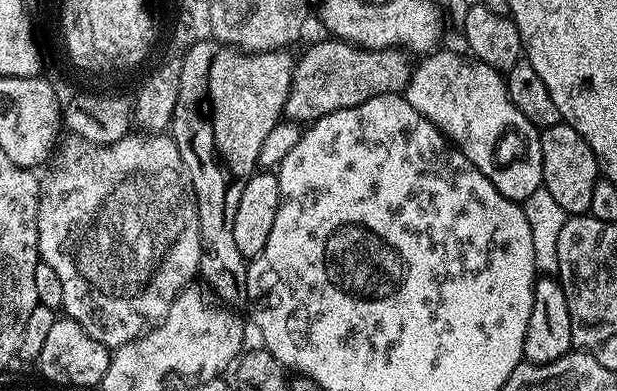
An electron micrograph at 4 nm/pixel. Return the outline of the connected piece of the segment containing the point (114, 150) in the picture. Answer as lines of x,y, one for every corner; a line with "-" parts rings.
128,133
123,139
113,141
111,144
94,146
86,140
71,137
67,144
54,152
49,166
46,168
39,188
39,212
37,221
37,237
39,238
39,258
54,269
57,277
61,277
63,290
63,306
66,318
77,321
97,341
101,341
108,349
114,349
133,341
144,331
152,328
162,321
169,313
173,301
183,292
183,288
192,282
191,278
199,275
199,262
201,261
201,241
199,235
199,218
195,204
195,190
191,184
189,173
185,169
185,161
181,161
181,149
177,149
174,139
167,133

